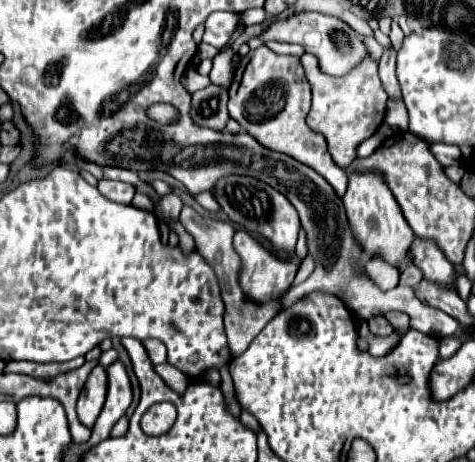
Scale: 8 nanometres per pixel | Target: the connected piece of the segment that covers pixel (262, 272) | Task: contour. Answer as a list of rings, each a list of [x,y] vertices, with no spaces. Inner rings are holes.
[[[237,231],[233,247],[243,261],[241,285],[255,301],[267,301],[285,289],[299,267],[297,257],[281,259],[267,251],[247,231]]]

